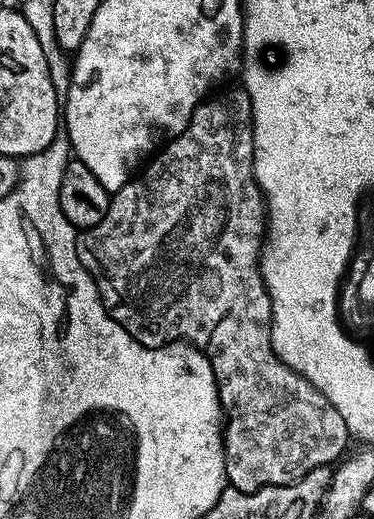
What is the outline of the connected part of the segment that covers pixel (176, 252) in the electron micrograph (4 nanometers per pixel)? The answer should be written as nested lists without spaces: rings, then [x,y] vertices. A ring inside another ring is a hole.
[[[236,89],[236,91],[227,91],[216,99],[208,97],[199,103],[186,129],[166,144],[142,168],[141,173],[136,174],[120,191],[111,195],[111,204],[103,220],[96,227],[86,228],[77,239],[81,265],[95,278],[97,289],[101,293],[104,305],[107,306],[107,314],[115,318],[138,343],[146,347],[162,347],[176,341],[186,341],[202,349],[211,360],[211,367],[215,370],[215,379],[219,384],[219,401],[223,404],[226,415],[227,477],[230,486],[238,491],[249,492],[260,491],[263,487],[285,487],[289,483],[303,479],[313,469],[334,464],[344,454],[342,451],[346,449],[349,442],[345,417],[341,417],[341,413],[333,409],[331,402],[312,383],[305,381],[305,377],[301,377],[296,371],[289,369],[289,365],[282,363],[275,352],[271,298],[263,283],[263,274],[259,271],[259,257],[265,247],[266,222],[265,195],[259,189],[259,181],[255,173],[251,99],[246,91]]]

